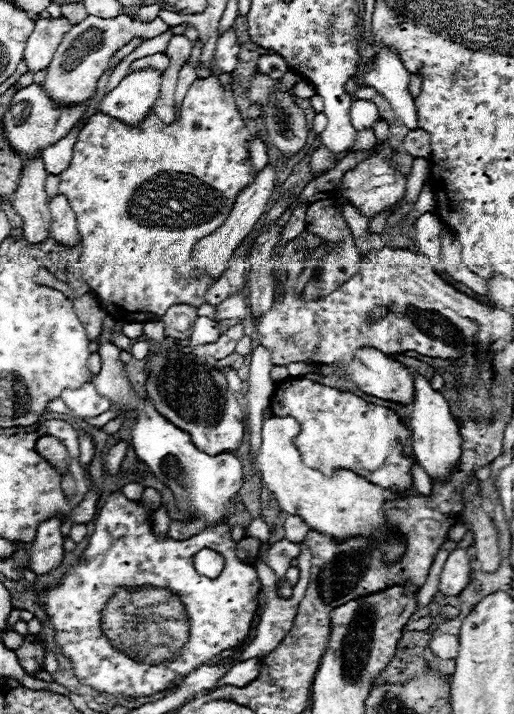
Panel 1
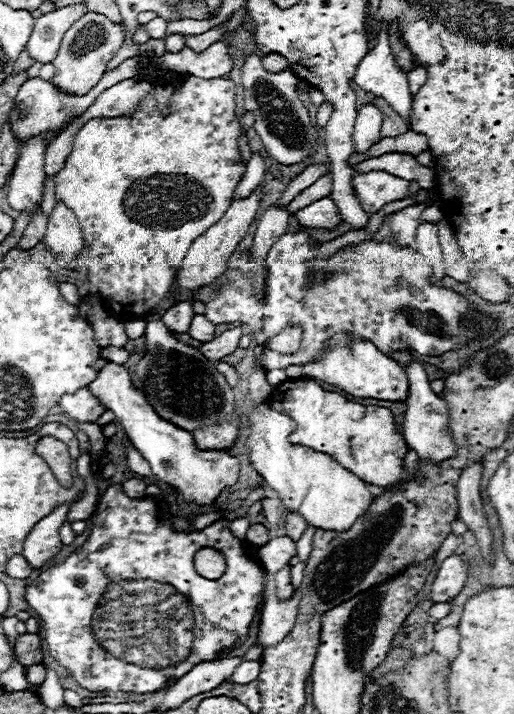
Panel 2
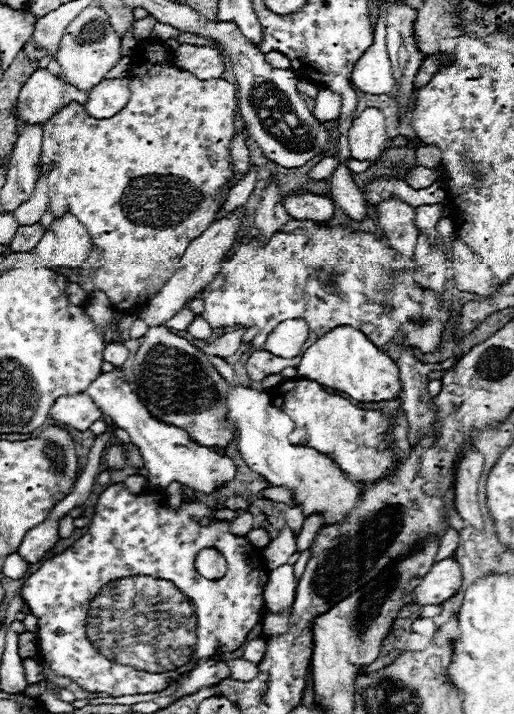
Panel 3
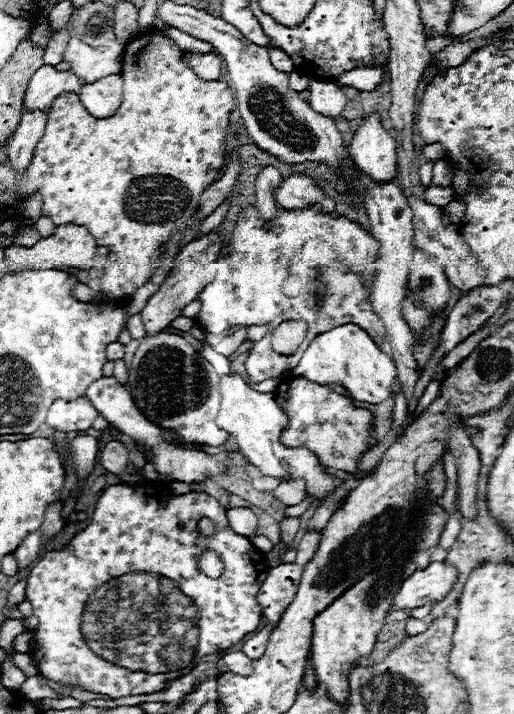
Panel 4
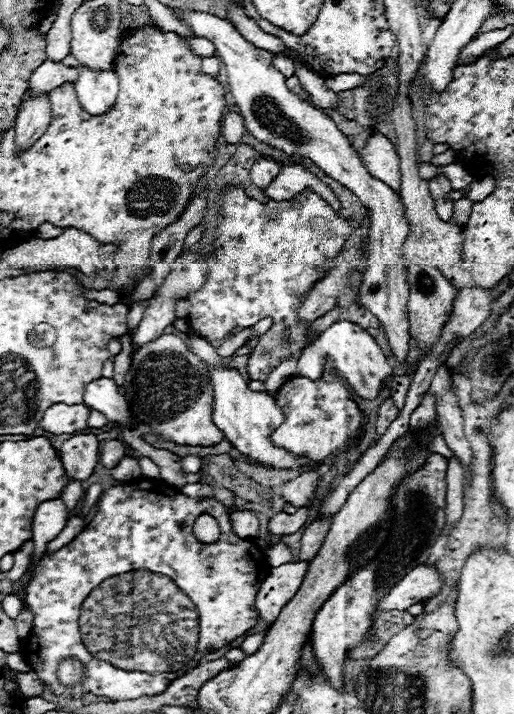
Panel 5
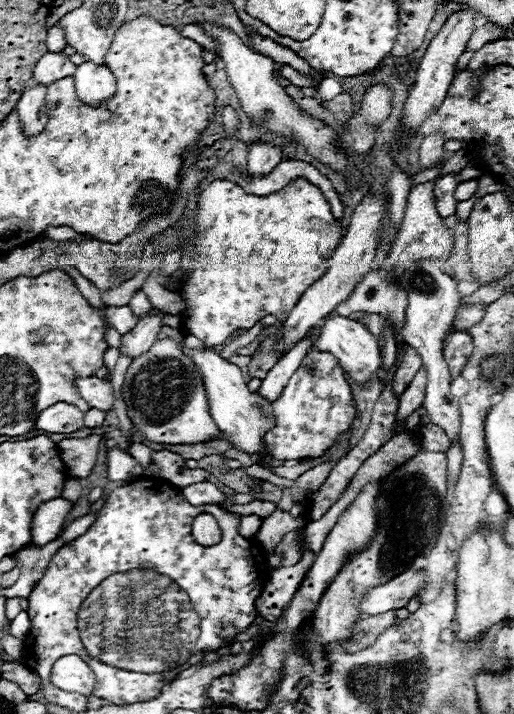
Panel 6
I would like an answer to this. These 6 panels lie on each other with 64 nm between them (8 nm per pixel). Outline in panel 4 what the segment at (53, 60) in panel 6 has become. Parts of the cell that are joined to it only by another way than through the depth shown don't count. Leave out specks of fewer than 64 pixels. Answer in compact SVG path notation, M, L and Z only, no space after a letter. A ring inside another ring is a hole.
M40 66L24 92L22 106L26 110L50 110L62 92L80 94L80 82L72 72L56 72L54 66Z

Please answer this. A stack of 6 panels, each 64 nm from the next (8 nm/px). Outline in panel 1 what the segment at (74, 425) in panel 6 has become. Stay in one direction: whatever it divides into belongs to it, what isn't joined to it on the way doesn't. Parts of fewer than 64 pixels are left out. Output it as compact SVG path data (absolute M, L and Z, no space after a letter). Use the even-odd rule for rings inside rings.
M86 382L76 390L66 388L60 394L60 398L68 408L72 408L82 418L94 418L112 408L112 402L106 396L100 396L92 382Z

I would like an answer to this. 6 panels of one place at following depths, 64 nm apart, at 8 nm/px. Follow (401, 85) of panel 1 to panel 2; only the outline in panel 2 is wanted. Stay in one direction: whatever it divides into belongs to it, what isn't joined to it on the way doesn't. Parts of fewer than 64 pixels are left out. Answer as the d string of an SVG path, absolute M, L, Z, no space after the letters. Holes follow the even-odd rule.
M380 30L378 46L370 50L356 68L354 82L376 96L382 96L394 112L404 120L412 116L412 94L408 92L406 72L396 64L396 58L388 44L388 34Z

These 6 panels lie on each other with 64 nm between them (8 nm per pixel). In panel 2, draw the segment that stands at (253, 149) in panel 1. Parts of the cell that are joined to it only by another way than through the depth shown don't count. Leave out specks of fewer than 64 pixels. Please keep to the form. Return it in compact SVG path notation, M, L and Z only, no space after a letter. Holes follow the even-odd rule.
M252 154L250 162L248 162L248 166L246 166L244 180L238 184L238 188L236 188L236 196L234 196L234 198L248 196L248 192L252 192L252 188L256 188L256 184L260 184L264 172L266 172L264 158L262 158L260 154Z

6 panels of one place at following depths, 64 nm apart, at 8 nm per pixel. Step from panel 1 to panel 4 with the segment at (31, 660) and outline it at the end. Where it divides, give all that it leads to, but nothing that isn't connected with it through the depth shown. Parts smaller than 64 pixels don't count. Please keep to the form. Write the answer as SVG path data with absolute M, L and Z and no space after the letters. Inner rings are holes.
M18 634L18 636L14 638L14 648L16 648L16 652L22 652L22 654L30 652L32 638L34 638L32 634Z

